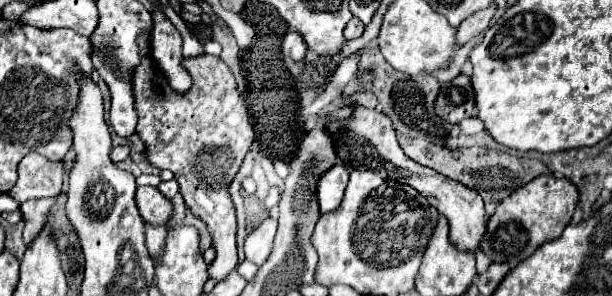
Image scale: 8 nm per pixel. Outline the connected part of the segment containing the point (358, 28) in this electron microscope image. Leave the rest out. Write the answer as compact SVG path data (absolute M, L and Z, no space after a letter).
M354 17L354 19L346 25L346 29L344 29L344 37L350 41L350 39L360 37L360 35L362 35L362 31L364 31L364 25Z

